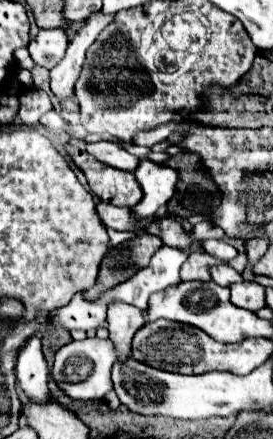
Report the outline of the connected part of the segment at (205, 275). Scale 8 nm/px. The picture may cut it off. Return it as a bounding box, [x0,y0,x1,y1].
[180,251,216,281]

